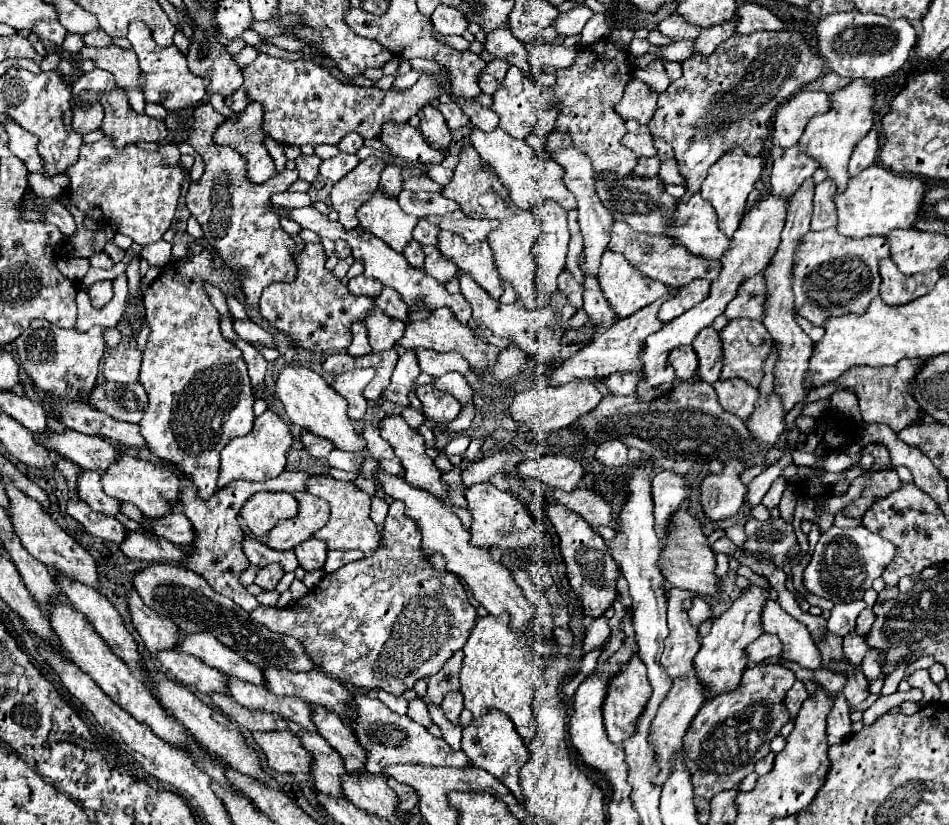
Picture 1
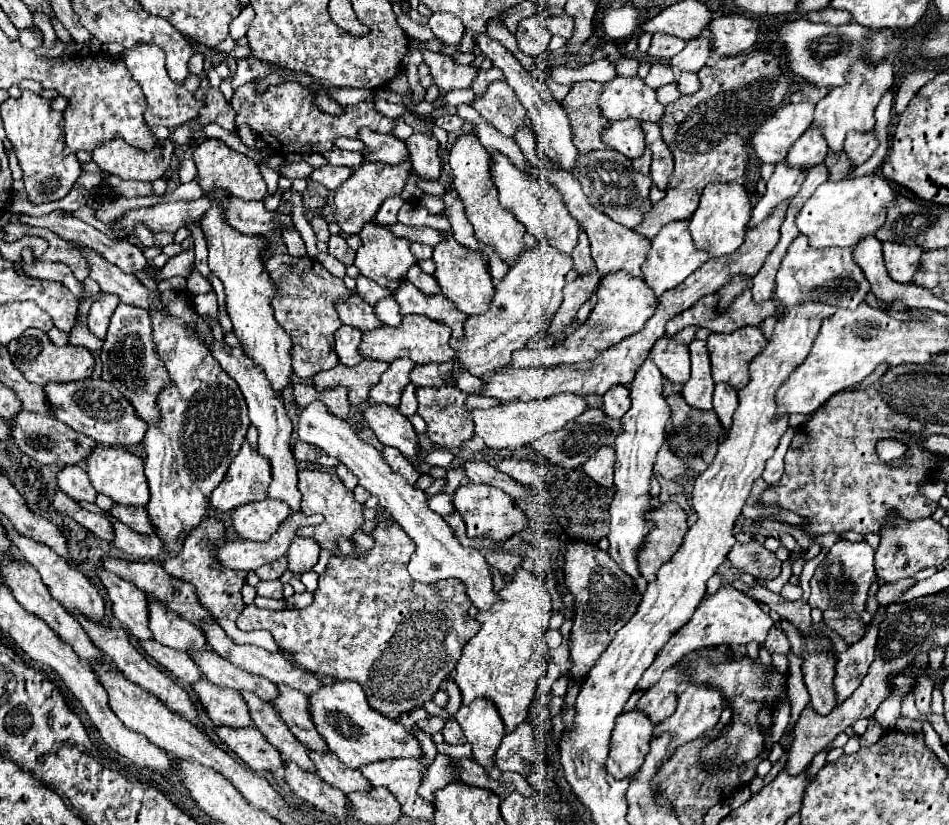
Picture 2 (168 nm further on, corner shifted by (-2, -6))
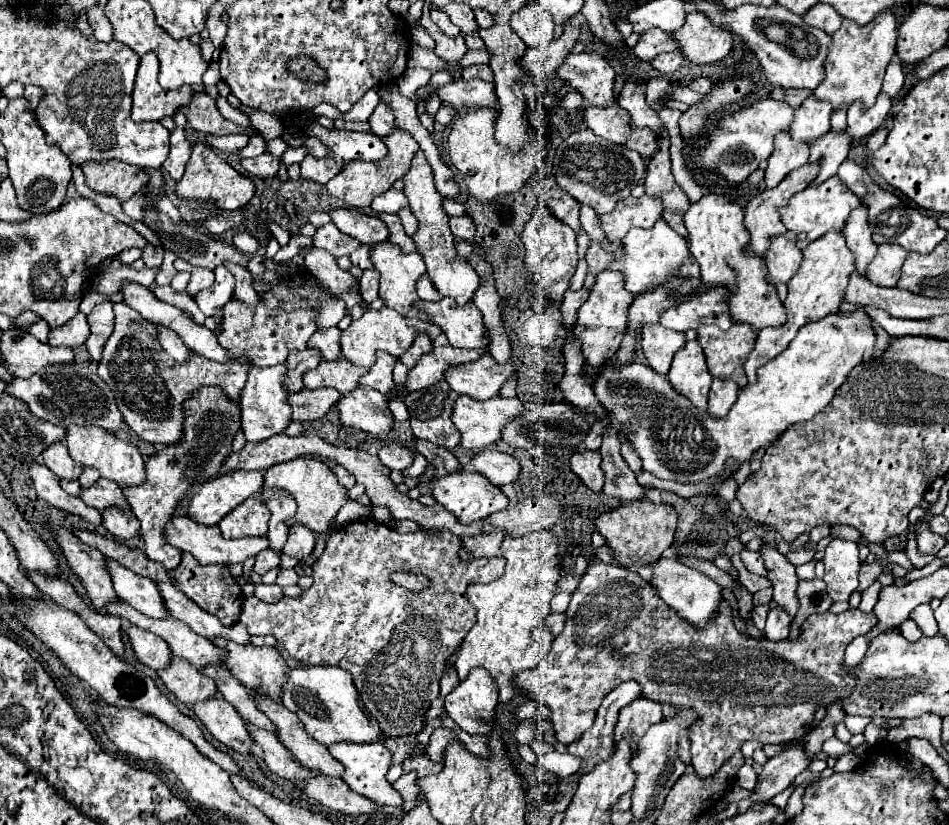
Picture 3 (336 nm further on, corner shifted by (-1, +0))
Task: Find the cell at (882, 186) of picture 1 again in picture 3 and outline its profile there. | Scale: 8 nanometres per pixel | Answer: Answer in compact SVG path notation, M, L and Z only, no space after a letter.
M834 175L826 179L822 185L808 187L796 193L794 197L790 197L788 207L782 209L782 223L786 225L788 231L794 231L800 235L798 247L804 249L808 243L820 239L828 231L842 231L850 213L860 205L862 205L862 199L856 193L852 193L846 185L842 185L842 181Z

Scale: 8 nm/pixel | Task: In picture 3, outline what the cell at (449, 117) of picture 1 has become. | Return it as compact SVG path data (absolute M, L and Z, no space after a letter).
M442 105L440 109L438 109L438 113L436 113L436 121L438 123L442 123L442 125L450 125L450 121L454 119L454 115L456 115L456 109L452 107L452 105Z

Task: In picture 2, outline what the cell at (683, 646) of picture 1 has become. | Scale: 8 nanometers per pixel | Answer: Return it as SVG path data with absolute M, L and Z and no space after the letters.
M671 667L663 673L663 677L659 679L659 683L655 687L651 687L647 691L647 695L643 695L637 703L637 711L647 713L647 717L651 719L653 725L661 723L663 719L667 719L669 715L673 715L675 707L677 707L677 697L675 697L675 689L681 683L683 675Z

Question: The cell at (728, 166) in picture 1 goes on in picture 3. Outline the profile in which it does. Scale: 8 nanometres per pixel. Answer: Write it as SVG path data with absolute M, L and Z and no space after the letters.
M708 193L700 201L694 201L684 215L690 251L700 263L700 275L706 283L716 283L730 289L730 313L736 321L750 323L756 329L780 325L786 321L786 313L778 299L776 287L766 281L766 271L760 271L764 261L756 255L742 255L742 249L750 241L742 219L742 207L724 195Z

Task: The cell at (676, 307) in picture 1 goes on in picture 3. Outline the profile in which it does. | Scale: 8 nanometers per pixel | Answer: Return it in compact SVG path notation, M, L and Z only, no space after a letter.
M712 289L702 295L694 295L682 305L662 313L660 323L674 331L698 329L702 325L716 325L720 329L730 329L734 325L730 317L730 295L726 289Z

